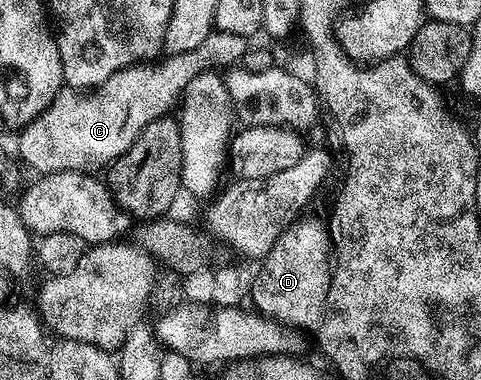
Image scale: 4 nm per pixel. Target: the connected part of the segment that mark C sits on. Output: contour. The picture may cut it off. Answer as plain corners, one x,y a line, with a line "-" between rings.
214,29
199,48
166,57
158,70
153,64
138,64
120,70
102,86
88,92
62,88
45,111
20,127
16,135
17,150
38,175
60,170
85,172
93,168
89,166
104,167
131,148
148,122
168,115
172,111
169,109
178,105
190,80
204,70
229,68
240,63
246,49
247,39
243,36

